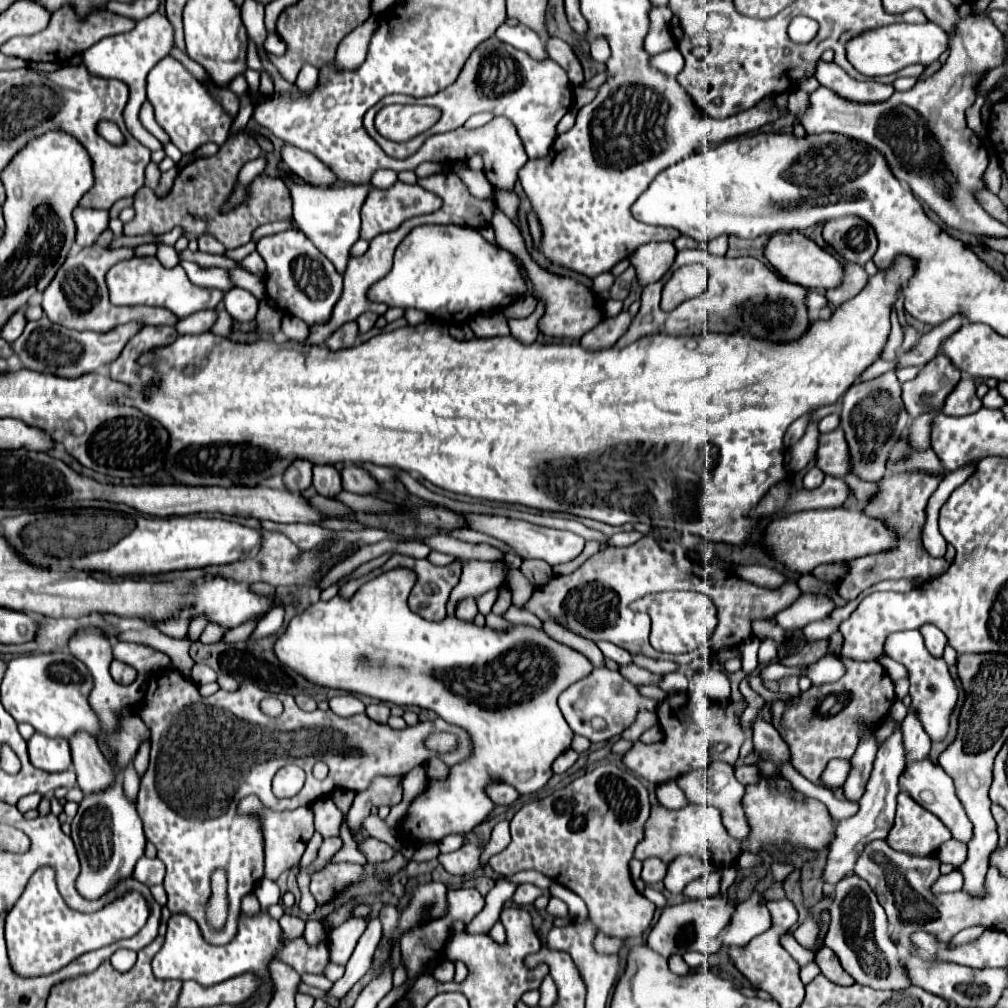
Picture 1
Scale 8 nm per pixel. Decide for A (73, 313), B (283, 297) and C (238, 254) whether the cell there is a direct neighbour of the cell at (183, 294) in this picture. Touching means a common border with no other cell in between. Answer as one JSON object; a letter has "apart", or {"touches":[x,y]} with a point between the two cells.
{"A":{"touches":[132,305]},"B":"apart","C":"apart"}

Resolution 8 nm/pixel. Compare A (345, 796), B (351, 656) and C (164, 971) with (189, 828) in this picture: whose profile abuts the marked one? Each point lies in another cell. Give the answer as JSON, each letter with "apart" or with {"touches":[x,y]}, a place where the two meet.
{"A":{"touches":[342,788]},"B":{"touches":[446,721]},"C":{"touches":[201,932]}}

